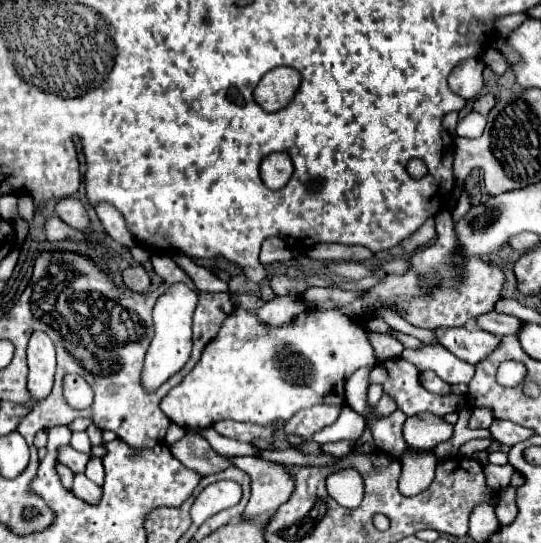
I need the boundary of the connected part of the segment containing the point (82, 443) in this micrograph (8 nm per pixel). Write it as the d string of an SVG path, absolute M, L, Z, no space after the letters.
M81 431L81 433L73 433L73 437L71 437L71 445L75 447L75 450L83 452L92 457L92 445L89 443L89 437L85 435L85 431Z

